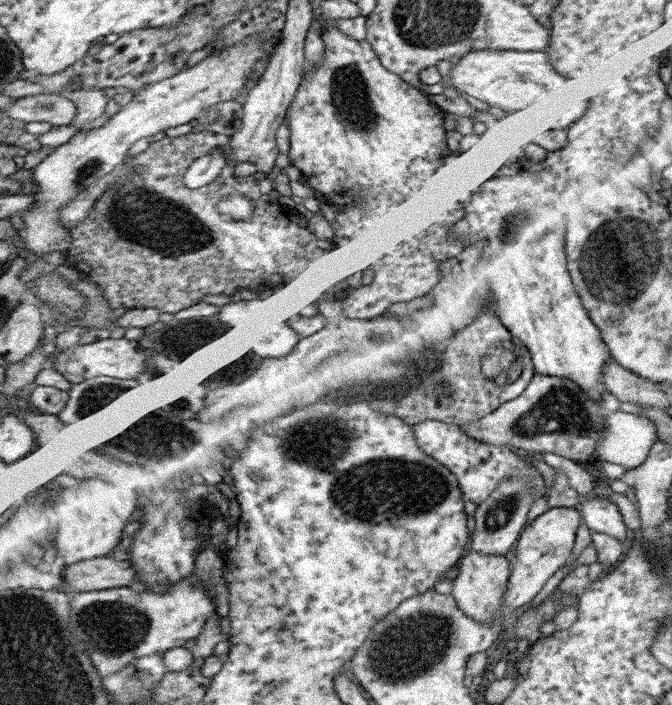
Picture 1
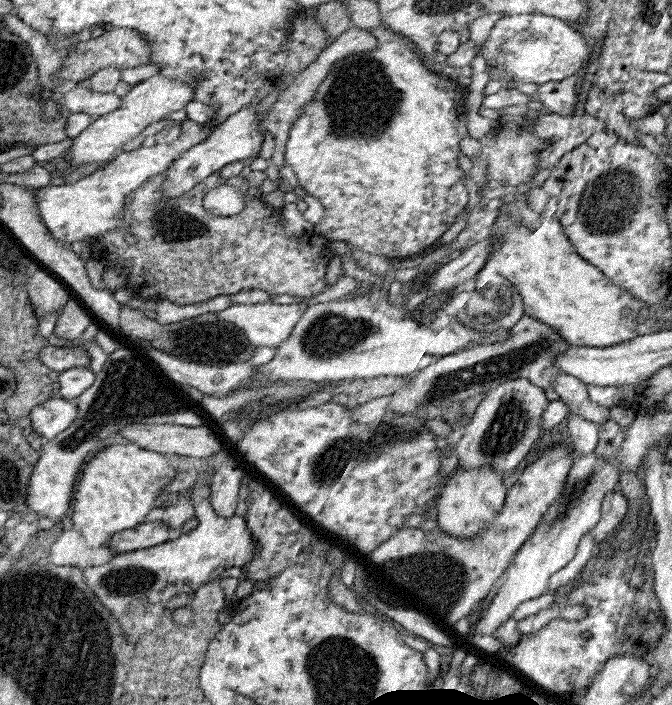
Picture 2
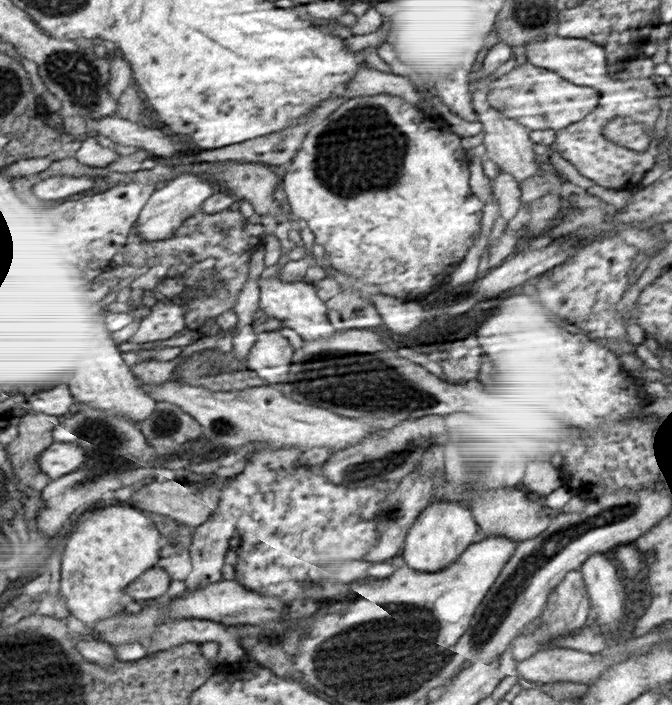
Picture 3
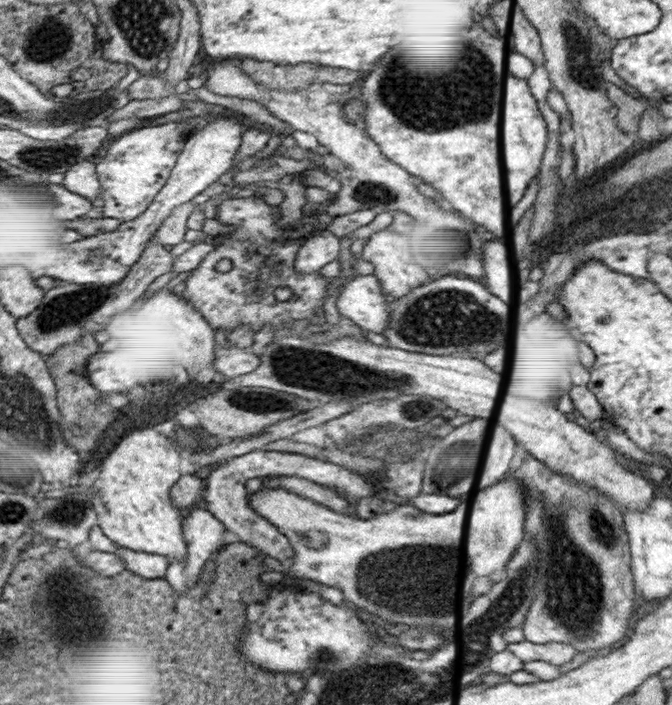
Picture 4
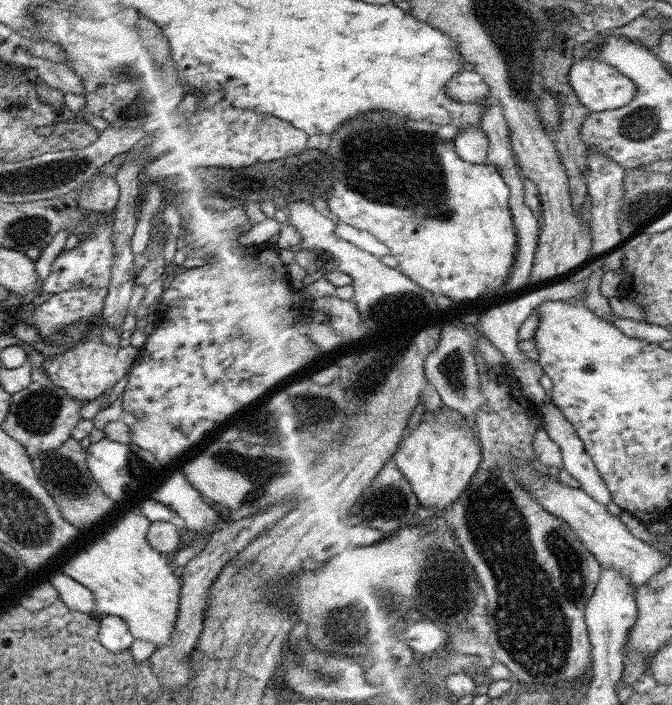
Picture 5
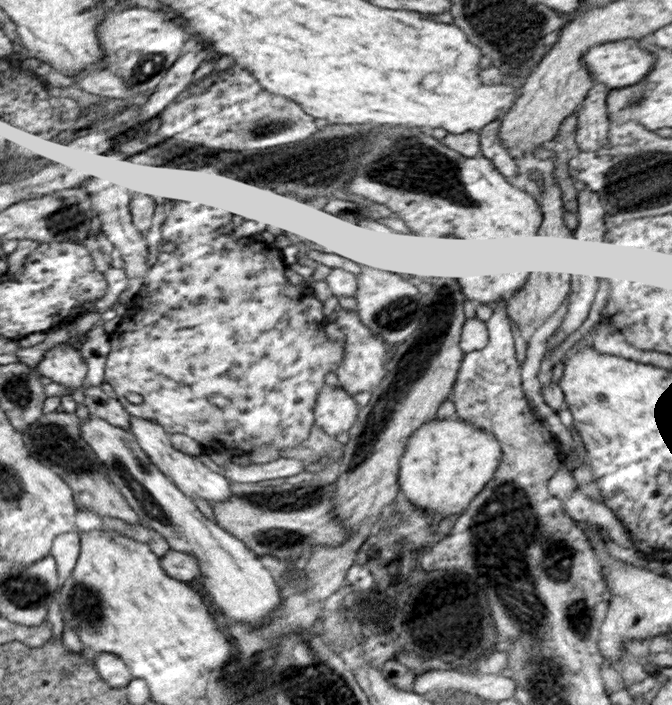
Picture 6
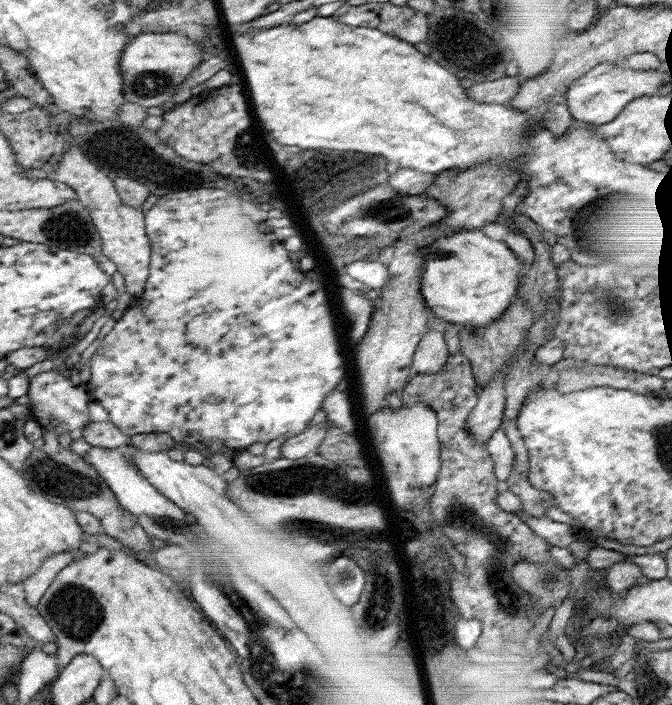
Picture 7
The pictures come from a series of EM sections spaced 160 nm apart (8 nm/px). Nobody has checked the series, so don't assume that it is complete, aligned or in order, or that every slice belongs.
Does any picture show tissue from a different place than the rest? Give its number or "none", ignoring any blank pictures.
none

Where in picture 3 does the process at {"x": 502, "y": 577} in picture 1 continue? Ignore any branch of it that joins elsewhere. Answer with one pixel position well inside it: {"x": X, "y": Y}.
{"x": 437, "y": 538}

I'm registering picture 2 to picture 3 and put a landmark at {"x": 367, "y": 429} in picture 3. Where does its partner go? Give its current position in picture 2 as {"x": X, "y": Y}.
{"x": 382, "y": 393}

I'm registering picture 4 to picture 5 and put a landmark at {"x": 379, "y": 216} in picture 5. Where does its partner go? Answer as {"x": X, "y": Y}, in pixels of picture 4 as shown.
{"x": 439, "y": 149}

